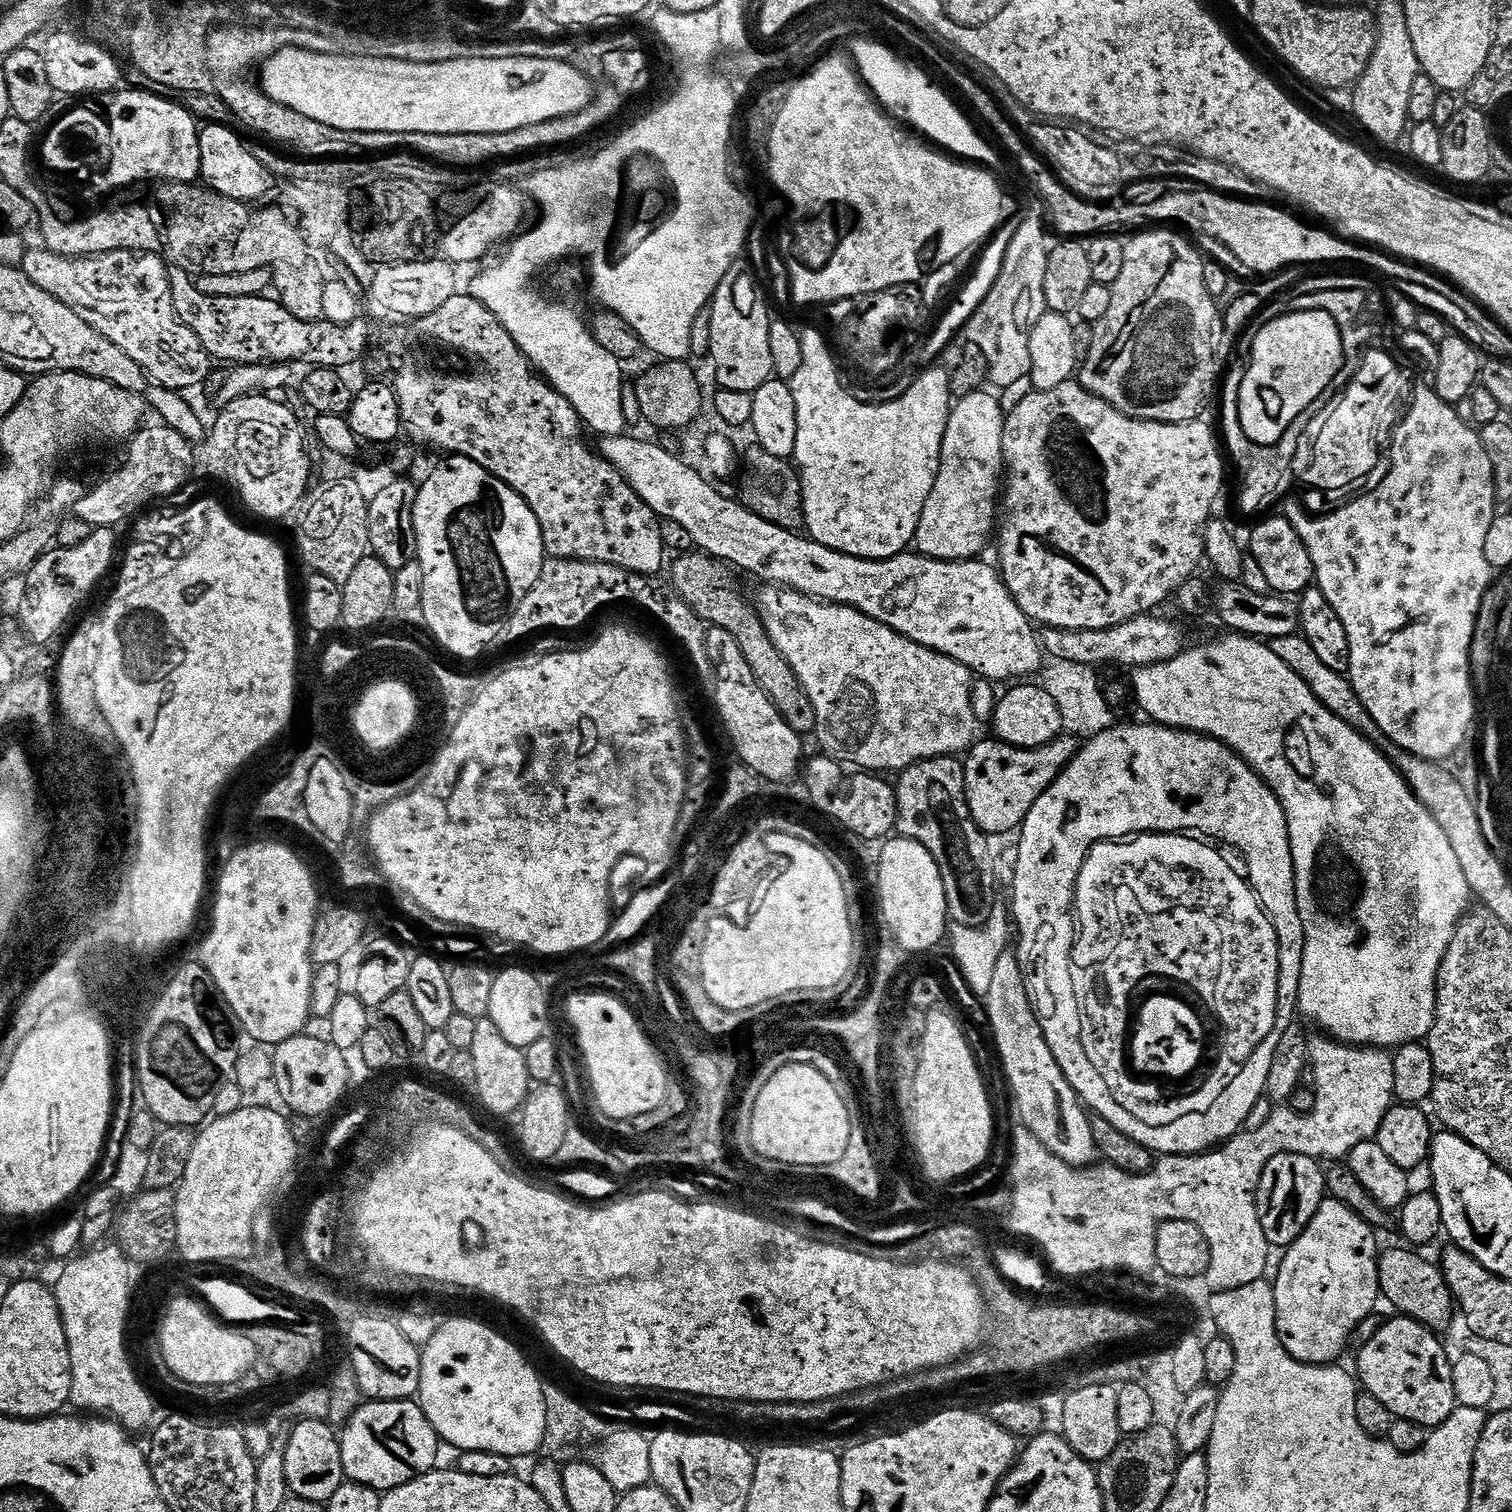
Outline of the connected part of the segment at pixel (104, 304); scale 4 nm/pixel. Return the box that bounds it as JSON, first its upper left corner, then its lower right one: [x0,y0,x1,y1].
[52,250,211,392]

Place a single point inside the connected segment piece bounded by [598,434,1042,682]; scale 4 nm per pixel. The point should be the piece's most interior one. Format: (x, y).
(962, 608)

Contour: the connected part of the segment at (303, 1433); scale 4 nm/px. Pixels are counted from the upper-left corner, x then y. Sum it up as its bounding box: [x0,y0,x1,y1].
[285,1419,346,1505]

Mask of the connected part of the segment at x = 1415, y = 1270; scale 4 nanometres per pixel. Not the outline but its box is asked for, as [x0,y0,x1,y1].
[1380,1248,1454,1330]

